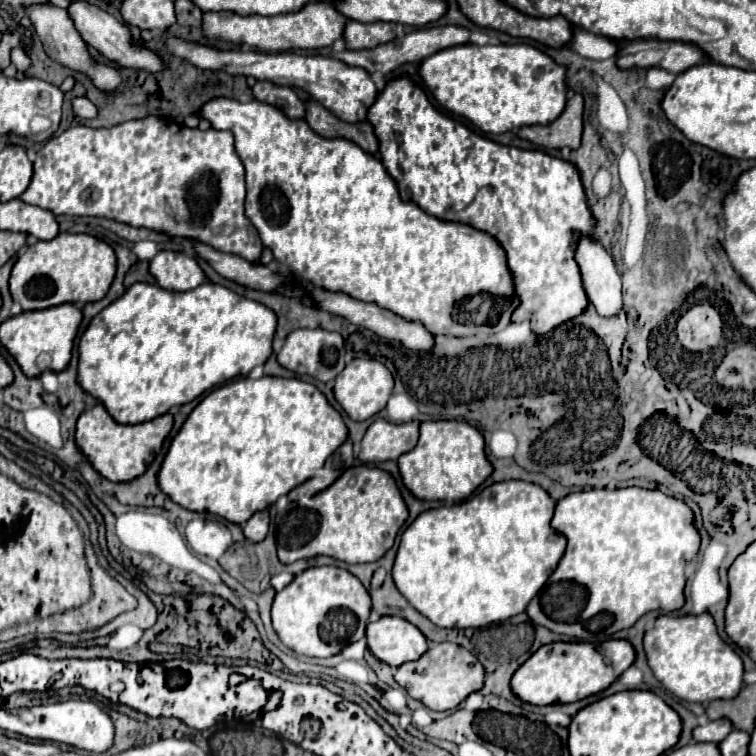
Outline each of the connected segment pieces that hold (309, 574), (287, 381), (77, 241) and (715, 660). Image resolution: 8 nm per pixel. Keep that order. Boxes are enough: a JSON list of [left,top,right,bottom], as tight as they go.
[[271,566,371,658],[157,378,347,524],[9,234,115,310],[643,614,743,702]]

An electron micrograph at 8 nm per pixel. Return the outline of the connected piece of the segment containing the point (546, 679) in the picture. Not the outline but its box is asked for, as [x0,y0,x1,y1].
[511,640,635,704]

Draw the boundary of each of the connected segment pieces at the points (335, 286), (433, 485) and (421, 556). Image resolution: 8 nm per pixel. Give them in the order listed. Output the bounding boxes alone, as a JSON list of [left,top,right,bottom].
[[201,98,519,336],[399,420,493,500],[393,482,565,628]]

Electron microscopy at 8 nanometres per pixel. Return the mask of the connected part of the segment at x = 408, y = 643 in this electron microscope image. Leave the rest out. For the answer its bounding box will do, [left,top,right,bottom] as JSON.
[365,616,427,666]

